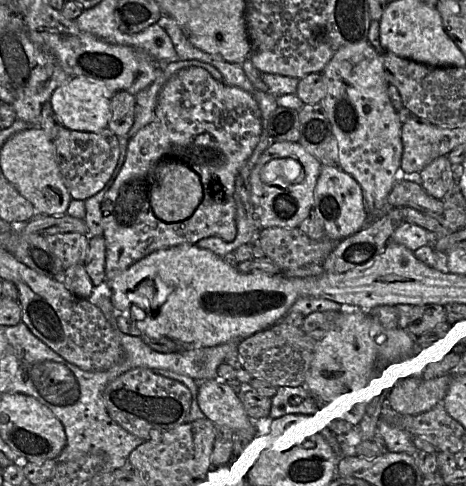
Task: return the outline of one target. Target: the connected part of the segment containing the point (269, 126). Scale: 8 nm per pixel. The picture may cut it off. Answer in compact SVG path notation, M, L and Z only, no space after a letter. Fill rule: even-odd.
M278 106L268 120L262 123L262 133L252 154L243 164L239 175L244 180L247 193L250 193L249 178L251 171L261 154L275 142L298 142L300 138L300 123L298 110Z

